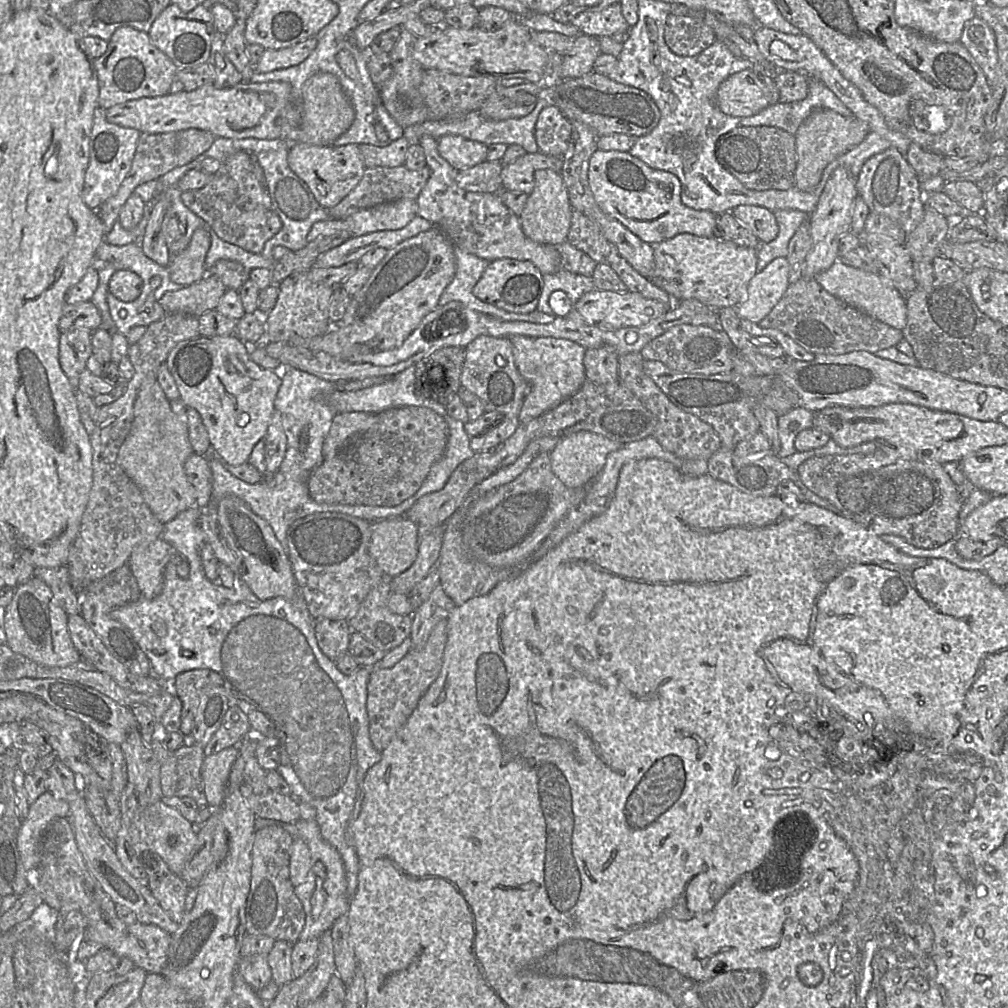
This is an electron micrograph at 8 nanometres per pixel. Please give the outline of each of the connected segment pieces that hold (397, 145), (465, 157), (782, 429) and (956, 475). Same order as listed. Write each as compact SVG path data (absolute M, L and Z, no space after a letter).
M401 137L385 147L371 144L357 144L363 155L366 168L373 167L398 167L404 164L406 153L410 147L407 138Z
M458 135L436 139L437 150L452 167L460 171L486 161L488 146Z
M795 407L789 412L778 415L778 432L781 447L773 451L780 459L792 455L797 450L794 446L799 432L813 427L814 412L803 407Z
M947 462L942 466L957 485L962 497L962 506L959 512L960 524L974 509L985 504L994 494L976 488L963 474L959 462Z

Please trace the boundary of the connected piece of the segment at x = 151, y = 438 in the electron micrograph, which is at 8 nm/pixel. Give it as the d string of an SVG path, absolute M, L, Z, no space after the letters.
M156 379L144 382L134 403L131 430L118 452L118 463L139 487L146 504L162 523L196 505L194 487L188 481L184 464L193 454L185 416L176 414Z

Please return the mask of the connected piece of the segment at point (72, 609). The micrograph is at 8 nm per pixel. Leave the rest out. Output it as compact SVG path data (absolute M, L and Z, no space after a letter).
M66 566L51 568L51 571L48 570L37 570L42 571L44 574L44 580L48 587L50 588L53 597L57 604L65 610L68 615L80 614L81 611L81 595L78 594L75 590L73 590L72 586L69 582L69 573Z

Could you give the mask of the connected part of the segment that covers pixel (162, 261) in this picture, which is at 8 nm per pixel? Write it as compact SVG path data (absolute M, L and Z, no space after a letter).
M163 192L159 199L153 202L152 211L144 234L139 240L139 245L149 259L161 266L168 266L171 258L162 232L164 211L165 198Z

